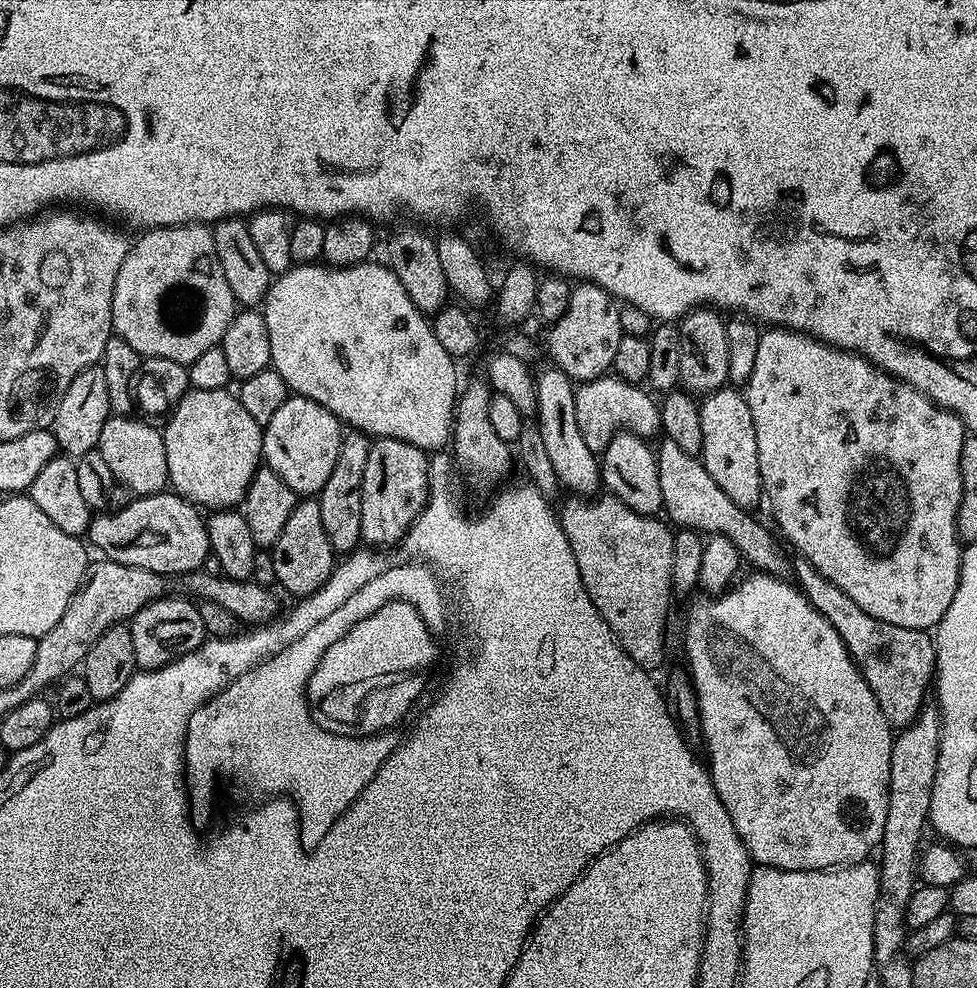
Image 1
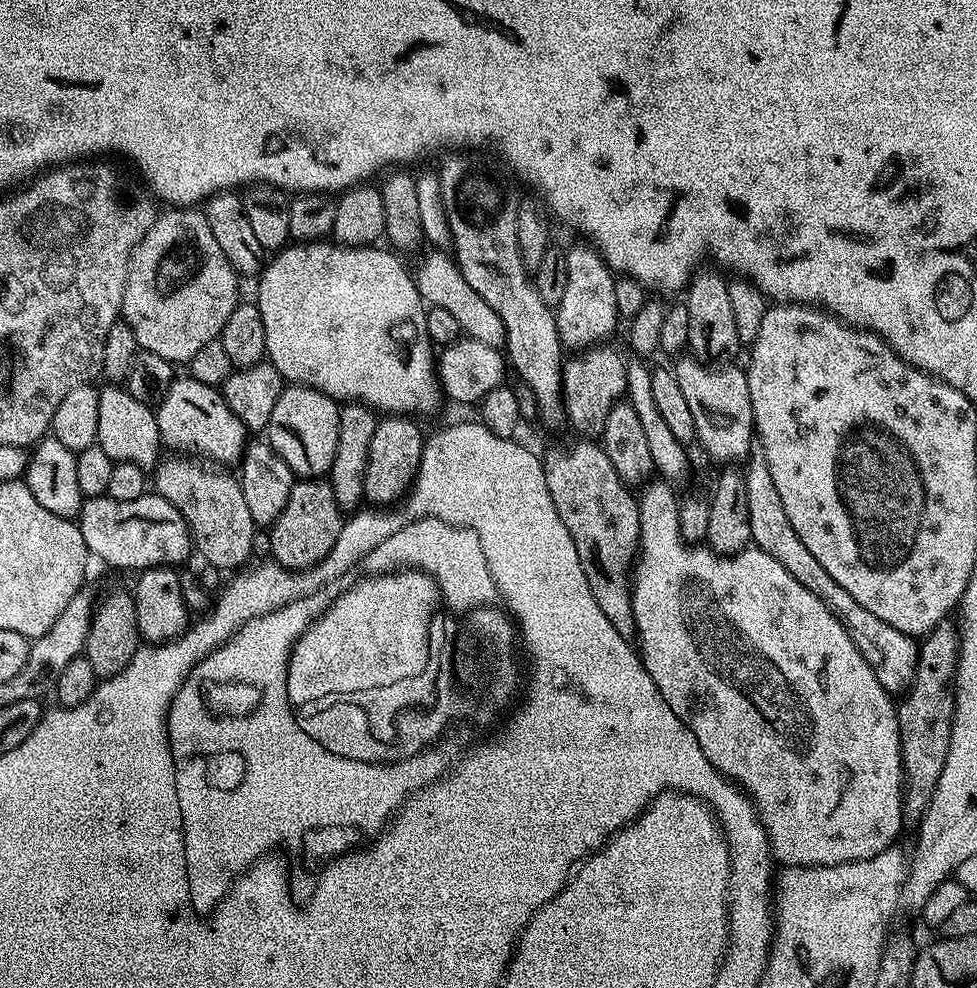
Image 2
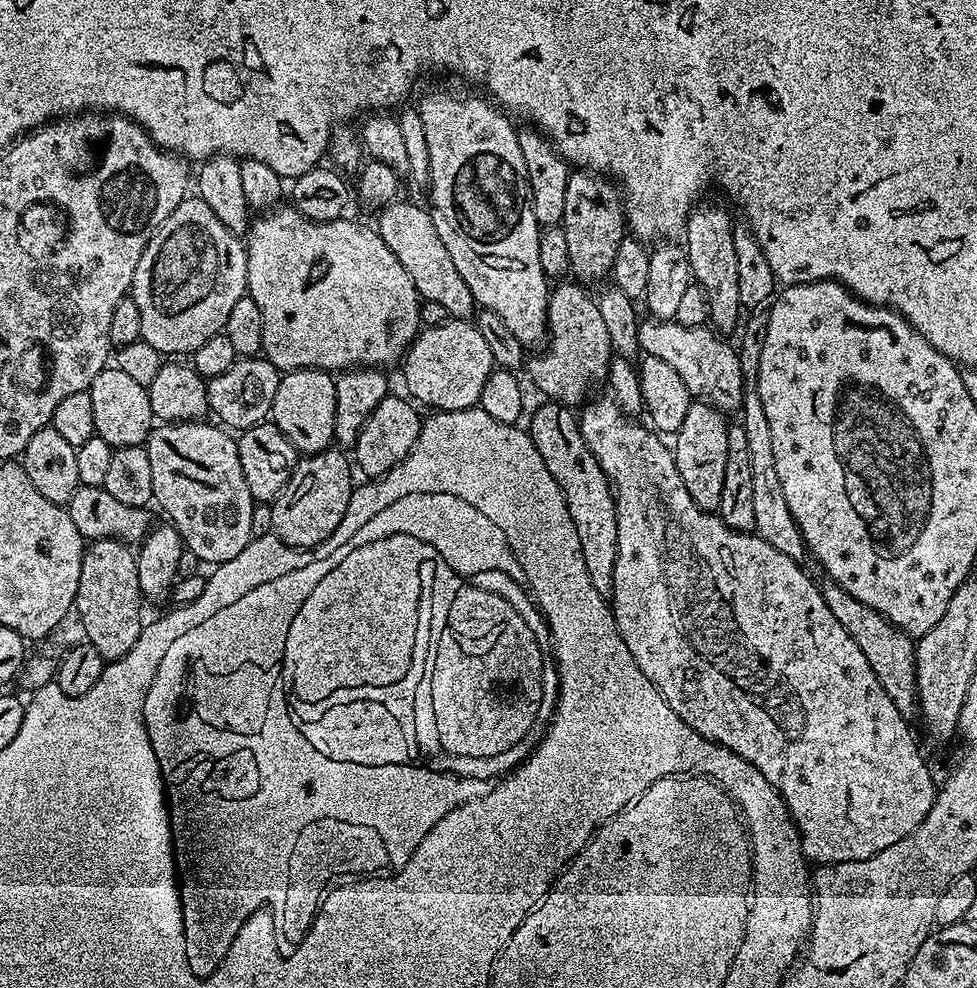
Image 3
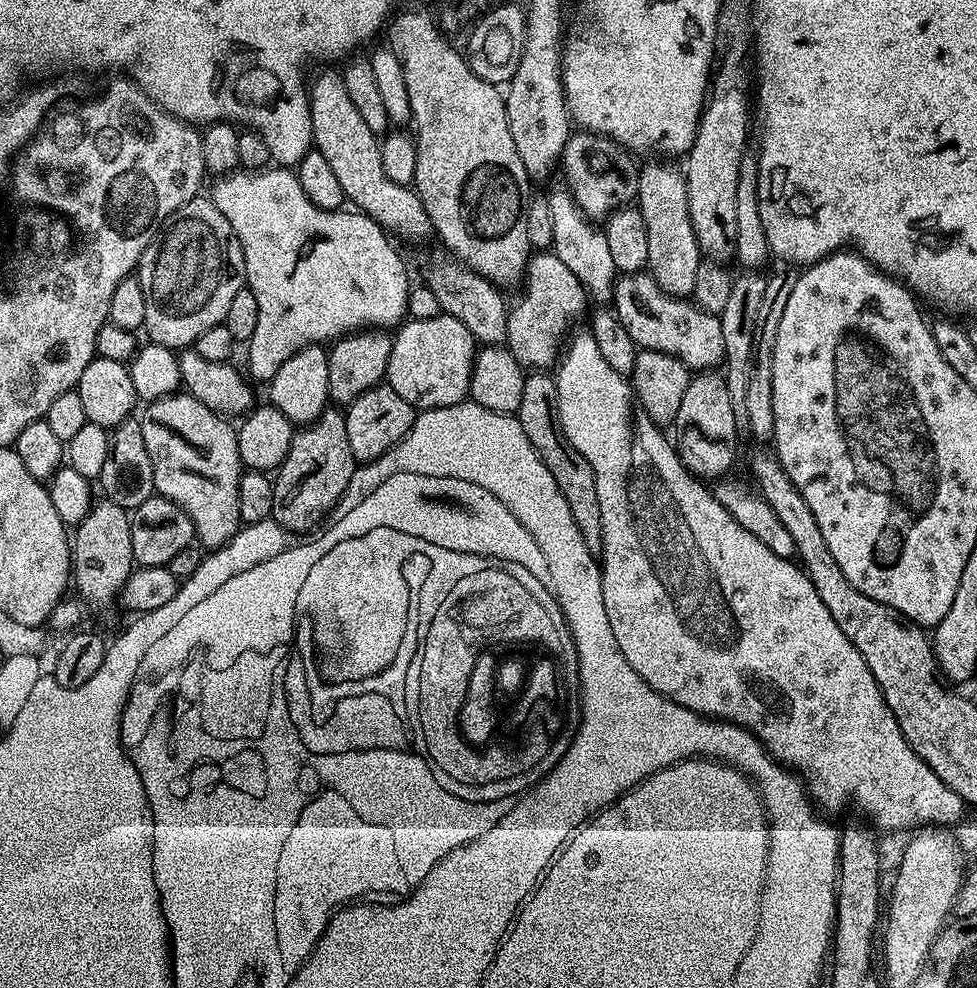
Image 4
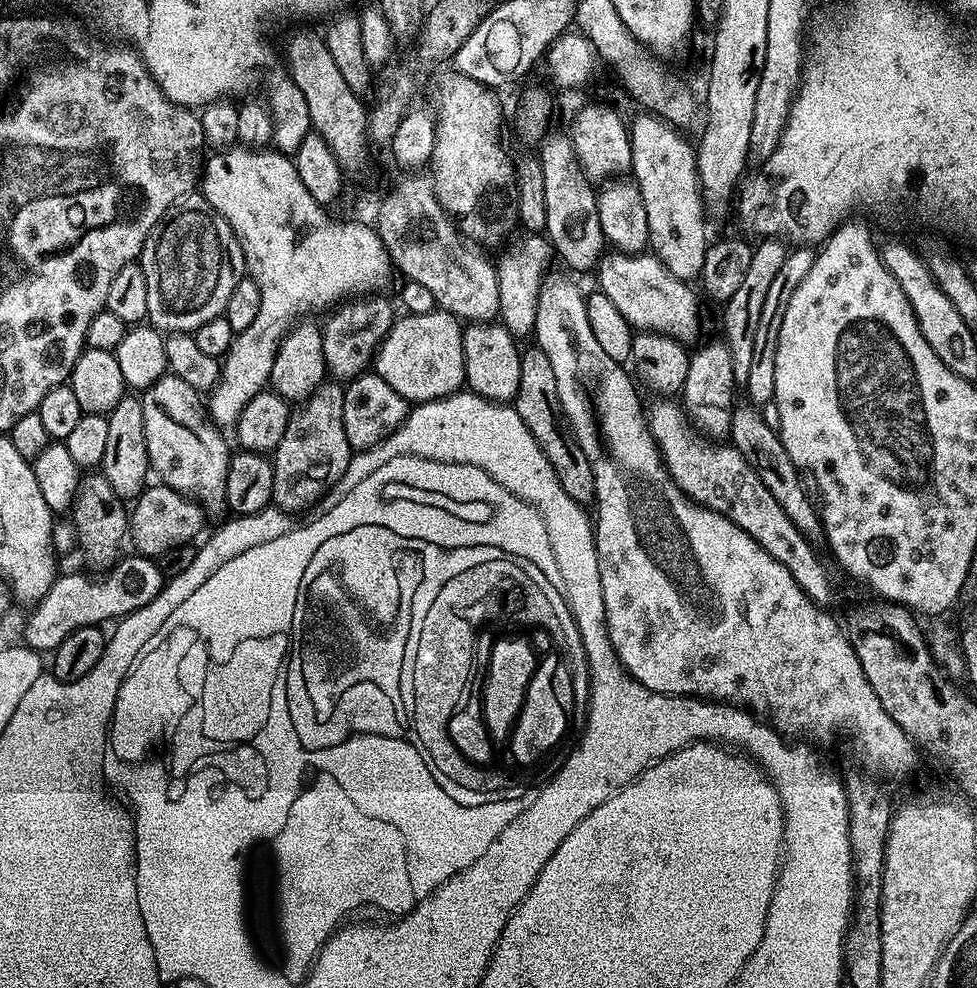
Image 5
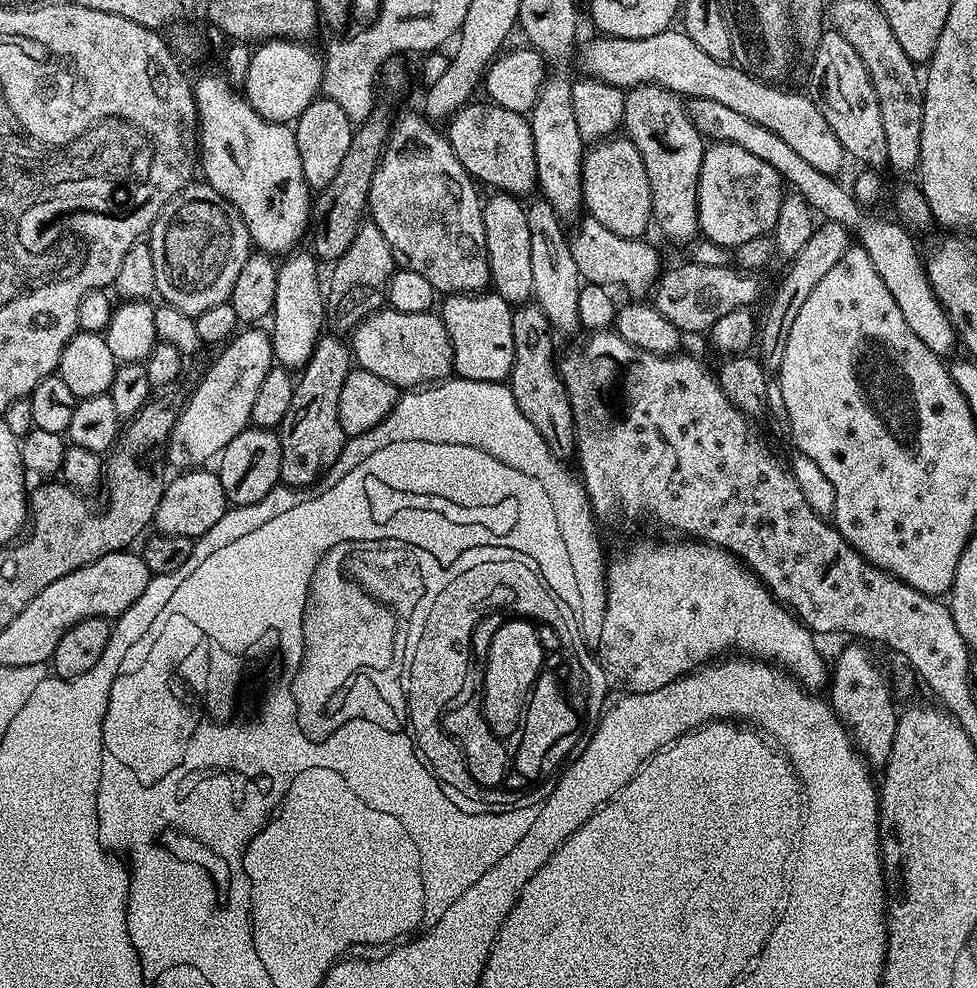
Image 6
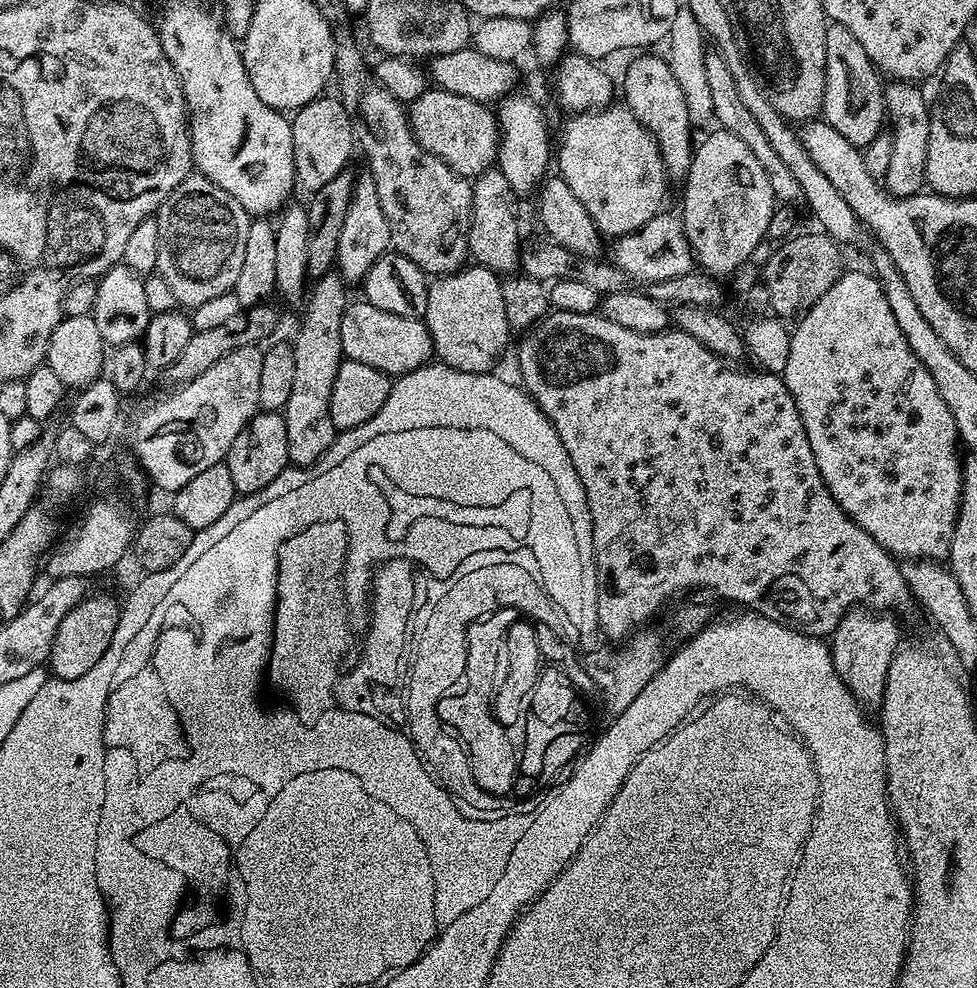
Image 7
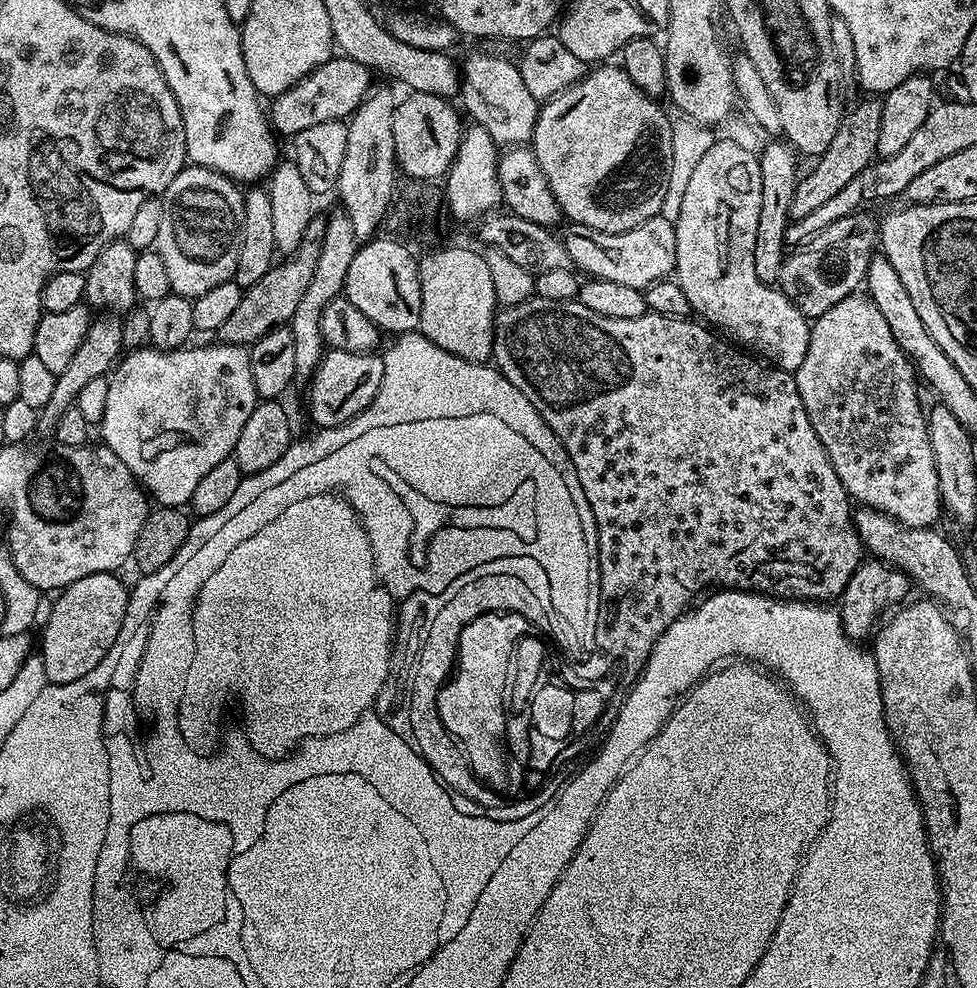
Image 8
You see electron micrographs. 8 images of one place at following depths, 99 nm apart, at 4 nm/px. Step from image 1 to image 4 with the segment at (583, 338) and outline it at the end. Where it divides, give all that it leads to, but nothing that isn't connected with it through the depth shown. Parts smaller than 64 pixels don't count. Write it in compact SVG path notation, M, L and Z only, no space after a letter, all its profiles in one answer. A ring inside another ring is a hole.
M576 130L569 135L564 153L560 156L566 187L578 206L593 222L603 221L618 208L631 205L640 190L640 174L629 149L601 136L599 132ZM601 219L601 220L600 220Z

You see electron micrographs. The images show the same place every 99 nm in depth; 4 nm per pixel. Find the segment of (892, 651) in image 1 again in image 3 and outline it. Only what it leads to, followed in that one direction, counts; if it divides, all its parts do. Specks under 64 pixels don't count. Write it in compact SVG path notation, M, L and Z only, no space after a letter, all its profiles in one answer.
M755 313L742 336L741 344L738 344L740 353L740 369L742 370L744 380L744 396L743 406L740 407L738 413L738 423L746 430L746 438L750 441L750 462L753 464L751 486L752 486L752 504L754 506L754 532L755 535L761 536L766 542L770 542L770 546L774 546L774 550L779 550L781 554L786 554L790 558L803 561L806 556L806 545L804 538L800 533L798 522L794 522L794 514L790 514L790 506L786 506L786 494L782 491L782 482L778 479L778 470L774 467L774 441L770 434L770 422L766 419L766 409L762 406L762 400L758 396L757 376L758 365L761 362L762 343L765 342L765 328L768 325L768 317L765 313Z

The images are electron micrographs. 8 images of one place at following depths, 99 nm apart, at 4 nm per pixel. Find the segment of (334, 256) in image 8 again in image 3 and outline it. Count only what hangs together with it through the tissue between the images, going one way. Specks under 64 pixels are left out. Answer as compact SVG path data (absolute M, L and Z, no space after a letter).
M336 446L326 449L325 452L315 452L312 456L297 459L284 489L270 504L273 512L271 535L277 536L282 543L291 548L315 550L321 544L325 544L334 534L334 530L338 530L338 526L346 514L346 506L350 506L354 487L352 472L354 473L354 464L349 453Z

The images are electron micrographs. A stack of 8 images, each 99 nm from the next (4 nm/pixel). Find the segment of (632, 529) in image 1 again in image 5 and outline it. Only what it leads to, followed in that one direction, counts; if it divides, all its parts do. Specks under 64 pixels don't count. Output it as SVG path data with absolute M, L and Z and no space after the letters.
M526 347L520 353L522 374L518 378L518 394L514 407L518 418L526 422L526 430L534 434L534 442L546 454L550 466L554 466L554 474L558 474L558 482L570 498L585 506L591 505L596 499L594 490L594 470L590 470L590 458L582 454L582 446L578 446L568 421L564 419L562 402L558 402L558 382L554 378L554 366L550 366L550 358L541 348Z

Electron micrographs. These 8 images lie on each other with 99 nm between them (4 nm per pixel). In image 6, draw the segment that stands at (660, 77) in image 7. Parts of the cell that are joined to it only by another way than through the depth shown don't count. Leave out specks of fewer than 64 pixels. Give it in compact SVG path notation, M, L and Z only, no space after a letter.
M639 84L636 88L627 89L622 128L638 154L642 154L646 166L655 227L660 227L666 239L691 245L700 232L700 203L696 191L706 140L693 126L681 97L656 84Z

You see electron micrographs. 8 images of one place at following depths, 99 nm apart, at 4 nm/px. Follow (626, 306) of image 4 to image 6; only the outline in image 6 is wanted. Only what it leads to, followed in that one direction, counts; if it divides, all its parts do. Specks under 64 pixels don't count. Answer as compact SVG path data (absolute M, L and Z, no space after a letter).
M584 218L584 221L577 226L576 233L571 233L568 245L570 254L574 258L574 266L578 266L580 271L581 281L605 286L617 284L632 295L629 297L644 298L653 291L662 275L660 256L646 241L647 239L644 238L631 240L619 236L614 234L614 230L606 230L602 222Z

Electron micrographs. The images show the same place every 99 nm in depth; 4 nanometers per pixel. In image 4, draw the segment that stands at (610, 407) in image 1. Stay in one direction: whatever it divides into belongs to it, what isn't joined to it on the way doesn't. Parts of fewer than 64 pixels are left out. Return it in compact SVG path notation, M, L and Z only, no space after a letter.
M551 250L537 251L529 259L528 270L524 273L520 290L520 297L517 298L516 305L513 303L508 310L508 321L506 322L508 338L506 347L512 351L516 361L524 365L525 369L551 369L557 363L558 353L562 348L562 341L569 335L568 327L583 314L584 303L589 303L590 297L584 291L584 287L578 282L578 278L574 278L572 271L563 264L562 258L558 258L555 252Z

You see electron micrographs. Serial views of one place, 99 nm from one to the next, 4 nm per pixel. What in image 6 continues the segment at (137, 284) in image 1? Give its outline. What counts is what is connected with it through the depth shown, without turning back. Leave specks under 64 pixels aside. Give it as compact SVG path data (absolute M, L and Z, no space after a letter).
M207 182L188 184L175 198L168 200L152 223L146 243L150 246L150 254L154 254L156 296L163 303L174 306L193 318L200 316L202 310L210 310L210 306L218 306L227 301L234 281L242 271L242 262L246 262L250 255L248 231L242 218L222 198L222 194L218 194L218 190L211 188Z

